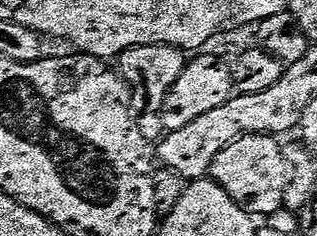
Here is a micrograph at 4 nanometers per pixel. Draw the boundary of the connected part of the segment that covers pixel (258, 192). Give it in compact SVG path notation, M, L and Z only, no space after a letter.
M248 134L219 152L213 158L211 177L237 203L254 216L268 216L286 205L285 189L289 186L291 166L276 137L268 134Z

